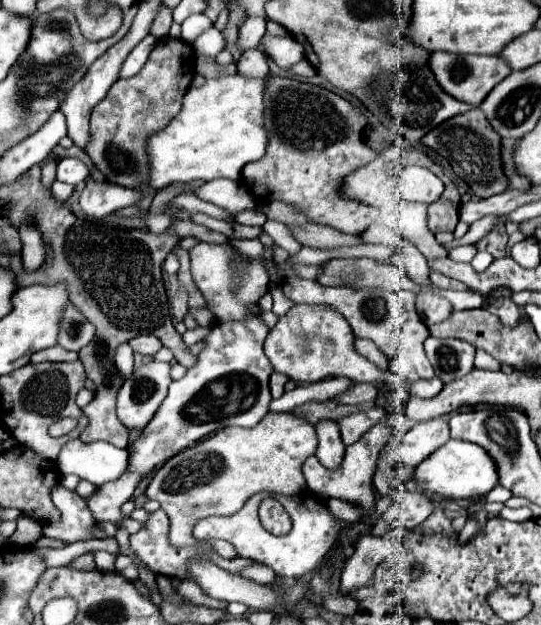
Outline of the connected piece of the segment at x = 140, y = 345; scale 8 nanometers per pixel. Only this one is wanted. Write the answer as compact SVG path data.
M139 335L139 337L131 339L129 345L131 345L135 351L139 351L141 355L149 355L149 357L153 357L153 355L163 347L161 341L159 341L157 337L153 337L153 335Z

